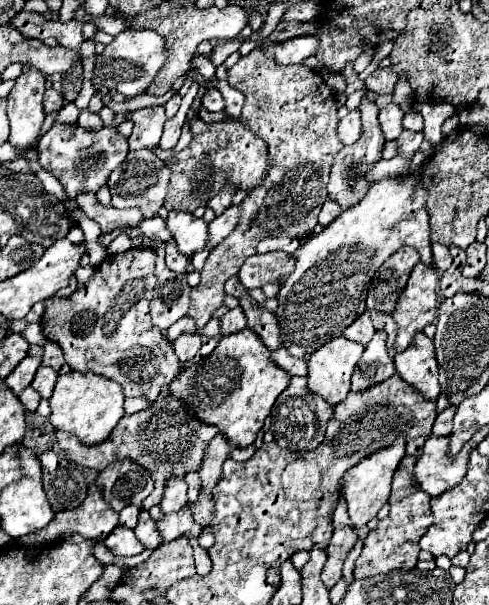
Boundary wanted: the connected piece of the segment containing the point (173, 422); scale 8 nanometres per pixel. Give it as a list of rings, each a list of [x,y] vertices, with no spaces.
[[[165,397],[135,415],[129,415],[129,417],[125,415],[113,429],[113,433],[99,445],[85,447],[73,435],[69,435],[65,431],[55,431],[55,437],[57,437],[59,447],[65,451],[65,455],[71,461],[75,461],[77,465],[103,471],[109,463],[113,463],[117,459],[133,459],[133,461],[141,463],[145,469],[149,469],[153,475],[153,481],[155,481],[155,491],[151,493],[151,497],[145,499],[143,509],[147,511],[153,505],[159,505],[167,477],[171,477],[171,475],[185,477],[185,473],[197,471],[207,443],[217,433],[219,433],[217,427],[205,425],[199,419],[191,417],[179,399]]]

